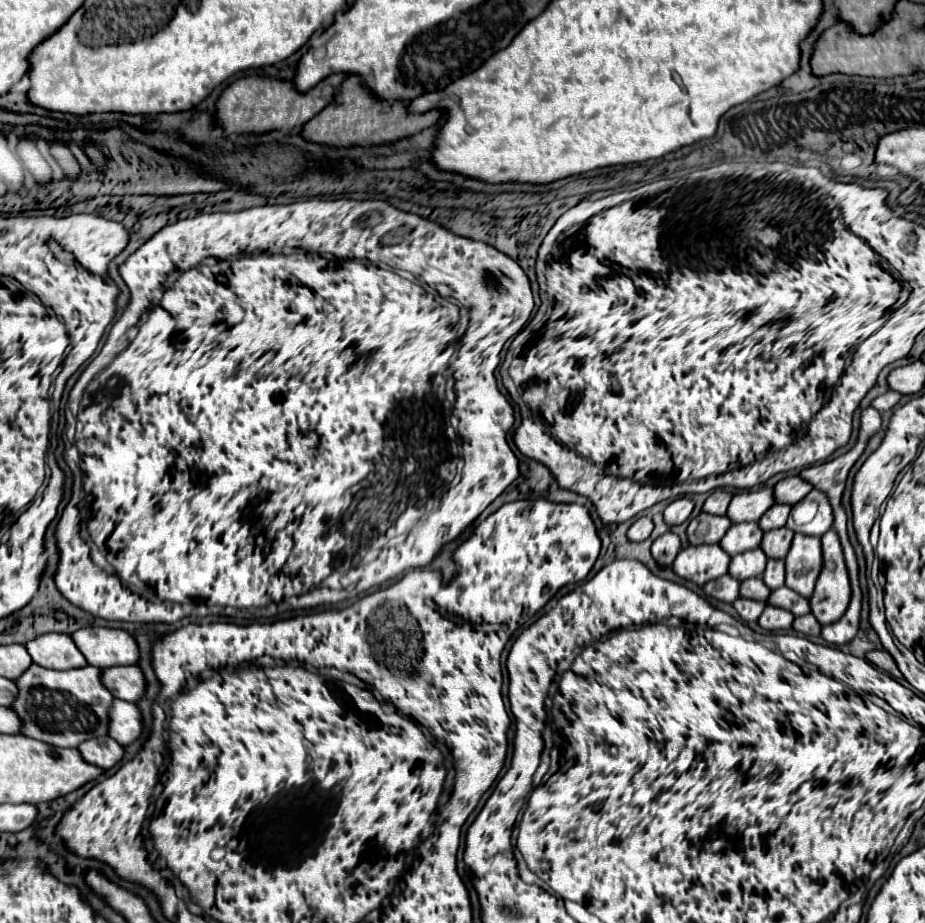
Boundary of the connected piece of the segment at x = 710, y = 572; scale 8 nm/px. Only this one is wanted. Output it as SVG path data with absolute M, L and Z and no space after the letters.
M698 544L678 552L672 568L678 576L704 586L708 580L716 580L728 572L730 556L720 544Z

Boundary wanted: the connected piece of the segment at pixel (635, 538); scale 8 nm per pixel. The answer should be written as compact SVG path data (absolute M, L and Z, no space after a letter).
M642 516L642 518L638 518L638 520L630 526L628 538L630 538L632 542L642 542L642 540L646 540L646 538L652 534L652 528L654 528L652 518Z

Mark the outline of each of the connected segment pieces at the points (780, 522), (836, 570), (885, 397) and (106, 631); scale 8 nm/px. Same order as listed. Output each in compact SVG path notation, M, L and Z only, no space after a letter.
M774 504L774 506L758 520L760 528L762 528L764 532L768 532L768 530L774 530L774 528L786 526L786 520L788 520L790 510L792 510L790 504Z
M828 530L822 536L822 556L824 566L810 598L810 606L816 620L824 626L836 622L846 612L852 590L848 580L848 568L844 570L846 564L842 546L834 530Z
M888 390L888 392L884 392L882 396L878 396L878 398L872 402L872 406L878 408L880 412L884 412L884 410L894 408L894 406L900 402L900 398L902 398L902 396L900 396L898 392L890 392L890 390Z
M80 628L72 634L88 664L98 668L138 664L140 650L132 634L118 628Z

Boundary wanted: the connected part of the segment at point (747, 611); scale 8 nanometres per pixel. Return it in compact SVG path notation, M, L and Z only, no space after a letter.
M738 598L736 602L734 602L734 608L736 608L736 612L740 614L740 618L744 620L744 622L752 622L752 620L758 620L758 616L760 616L760 612L764 610L764 602L758 602L758 600L748 600L748 598Z

